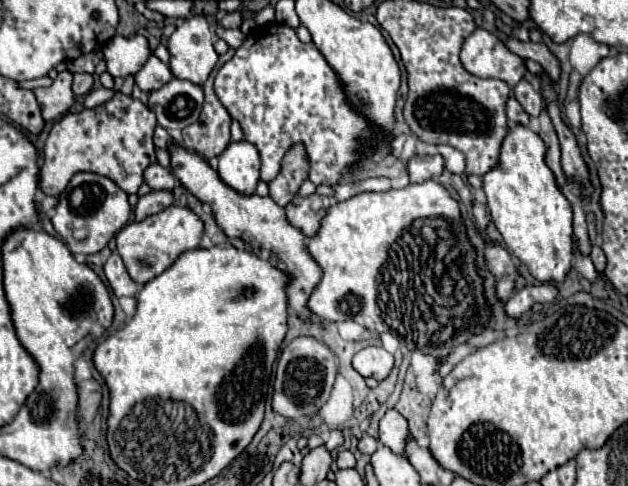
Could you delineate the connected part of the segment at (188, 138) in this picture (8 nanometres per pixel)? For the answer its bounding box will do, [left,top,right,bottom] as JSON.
[182,48,234,160]

